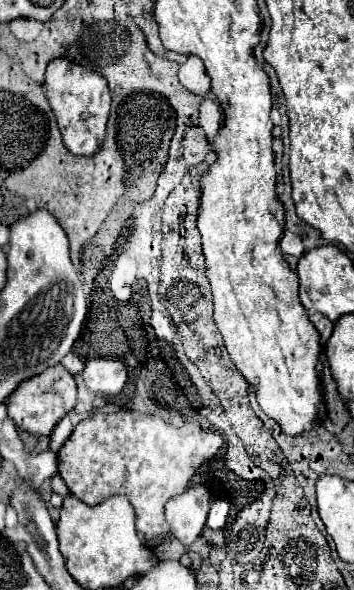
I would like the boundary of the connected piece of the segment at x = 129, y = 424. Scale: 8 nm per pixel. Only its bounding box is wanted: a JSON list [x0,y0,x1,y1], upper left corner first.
[58,410,222,540]

